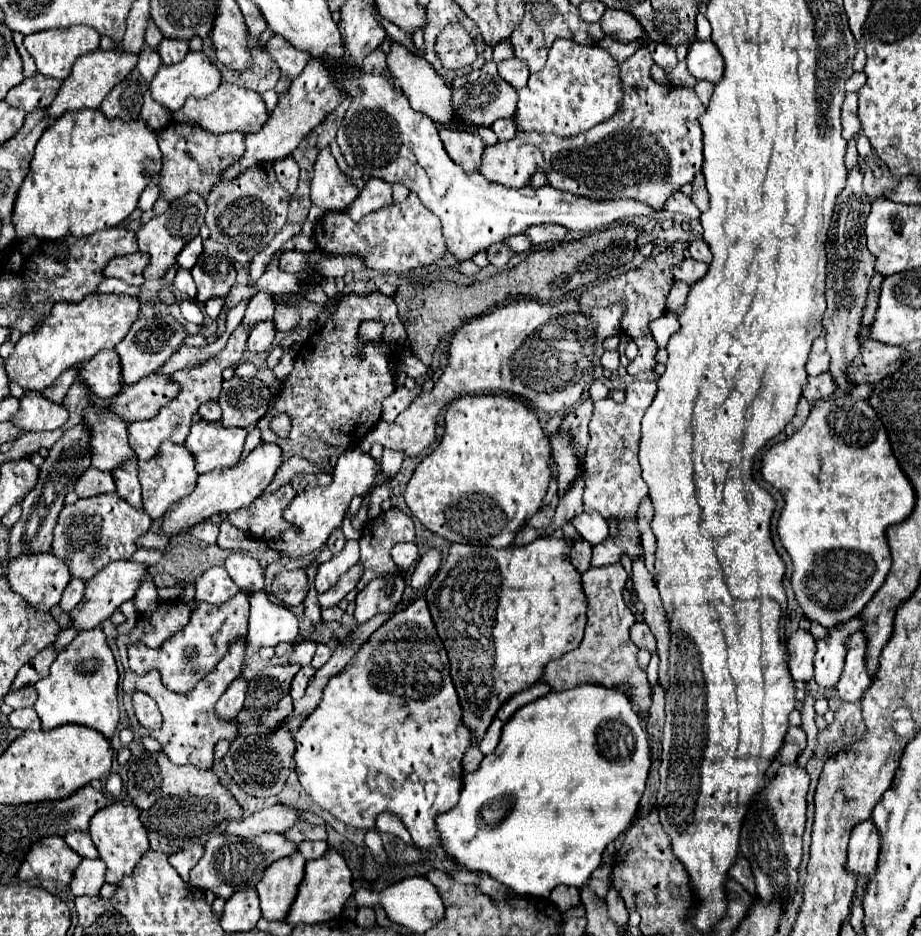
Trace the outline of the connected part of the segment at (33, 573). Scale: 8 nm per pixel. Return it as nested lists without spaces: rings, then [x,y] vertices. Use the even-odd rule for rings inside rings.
[[[42,553],[42,555],[20,555],[12,559],[6,567],[6,575],[10,581],[10,587],[22,595],[32,607],[40,611],[50,611],[62,597],[62,591],[70,583],[72,575],[68,571],[68,563],[64,559],[56,559],[52,553]]]

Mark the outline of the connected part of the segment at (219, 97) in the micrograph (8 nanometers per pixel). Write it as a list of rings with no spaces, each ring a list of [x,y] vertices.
[[[222,83],[212,95],[204,99],[188,99],[184,103],[184,117],[188,123],[200,125],[212,133],[230,133],[230,131],[256,133],[264,125],[268,113],[262,97],[256,91],[248,91],[232,83]]]

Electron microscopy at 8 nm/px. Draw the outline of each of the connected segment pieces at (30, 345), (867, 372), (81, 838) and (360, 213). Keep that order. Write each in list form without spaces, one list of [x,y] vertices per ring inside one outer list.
[[[88,295],[80,303],[56,303],[40,327],[22,335],[14,355],[6,361],[8,379],[24,389],[42,391],[68,367],[76,367],[92,359],[102,349],[114,349],[138,319],[140,297],[128,295]]]
[[[872,339],[862,343],[860,357],[852,361],[846,369],[848,383],[880,383],[880,379],[892,375],[902,365],[904,351],[886,343],[876,343]]]
[[[70,831],[68,835],[64,835],[64,841],[70,849],[74,849],[80,857],[90,857],[90,859],[98,859],[98,851],[88,835],[88,831]]]
[[[370,179],[360,191],[360,195],[354,199],[354,203],[350,203],[348,213],[352,219],[360,221],[364,215],[378,211],[382,203],[386,203],[386,207],[394,203],[392,187],[384,179]]]

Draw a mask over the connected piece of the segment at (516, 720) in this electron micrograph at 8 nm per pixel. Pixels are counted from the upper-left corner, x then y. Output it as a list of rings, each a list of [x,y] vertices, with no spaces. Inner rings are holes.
[[[580,685],[576,689],[566,689],[566,691],[550,691],[548,695],[520,707],[504,725],[502,737],[494,753],[486,755],[480,763],[480,767],[474,773],[464,773],[462,779],[462,795],[456,807],[452,807],[448,813],[442,813],[436,817],[436,831],[440,835],[440,847],[442,851],[452,857],[460,867],[468,871],[478,871],[486,873],[498,883],[510,887],[516,895],[520,897],[548,897],[550,891],[558,885],[568,885],[568,887],[582,887],[594,869],[600,867],[600,857],[610,841],[614,841],[620,833],[628,829],[632,819],[636,817],[640,797],[644,793],[646,777],[650,769],[650,745],[648,745],[648,735],[640,725],[640,717],[634,713],[628,697],[624,697],[622,691],[616,689],[606,689],[598,685]],[[482,809],[496,809],[502,813],[502,819],[498,823],[486,823],[482,819]]]

